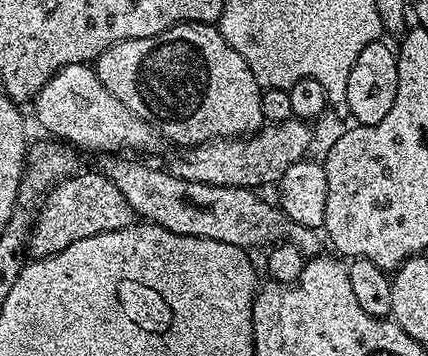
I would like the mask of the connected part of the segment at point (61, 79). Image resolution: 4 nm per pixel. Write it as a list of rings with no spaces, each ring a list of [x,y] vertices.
[[[68,65],[50,79],[36,97],[31,106],[37,112],[37,121],[62,143],[68,143],[78,150],[91,149],[105,155],[117,155],[120,149],[134,149],[137,153],[145,153],[153,149],[159,142],[157,130],[152,129],[143,119],[139,119],[103,83],[99,83],[96,68],[84,65]]]

